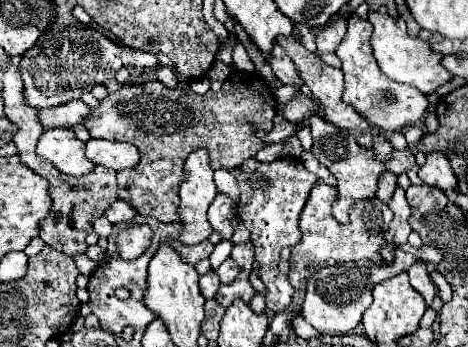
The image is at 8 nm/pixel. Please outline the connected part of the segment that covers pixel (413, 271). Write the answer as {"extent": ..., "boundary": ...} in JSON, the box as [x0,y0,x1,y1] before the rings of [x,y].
{"extent":[408,262,436,306],"boundary":[[[416,262],[408,268],[408,276],[410,276],[410,284],[424,296],[426,304],[430,306],[432,300],[434,300],[434,294],[436,294],[436,288],[434,284],[430,282],[430,276],[428,276],[428,268],[424,262]]]}

